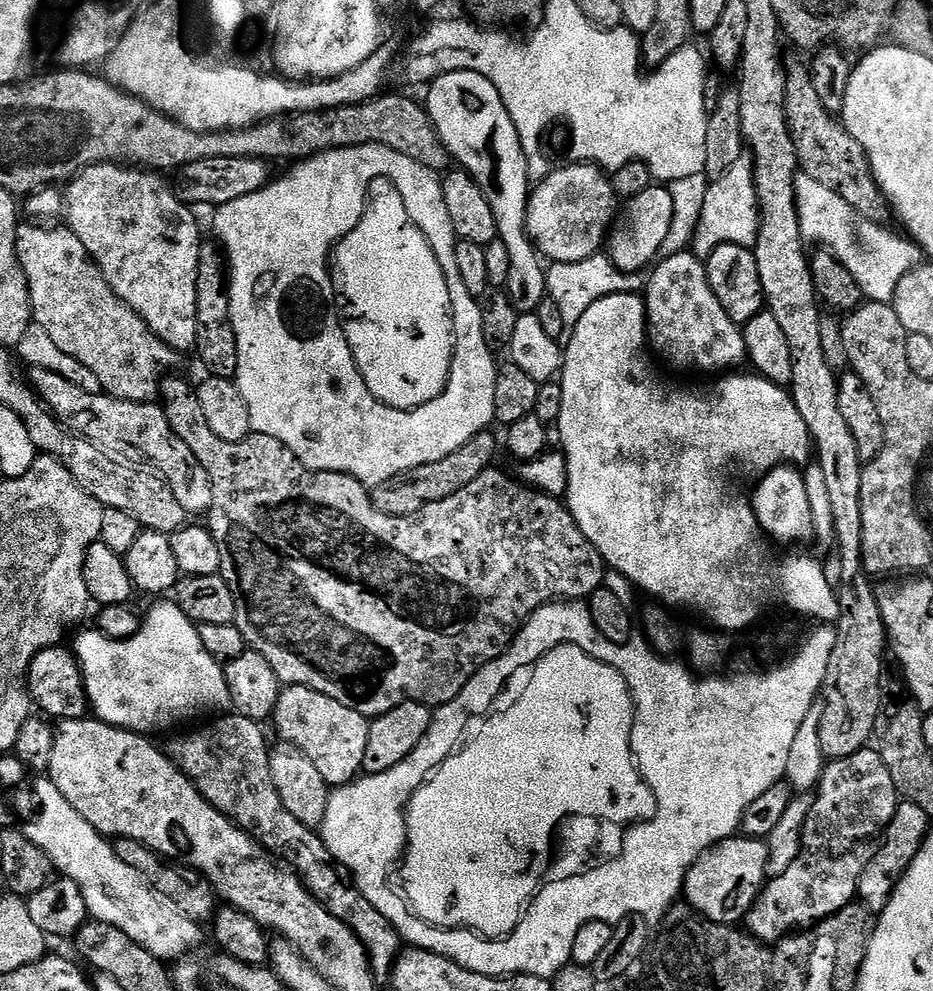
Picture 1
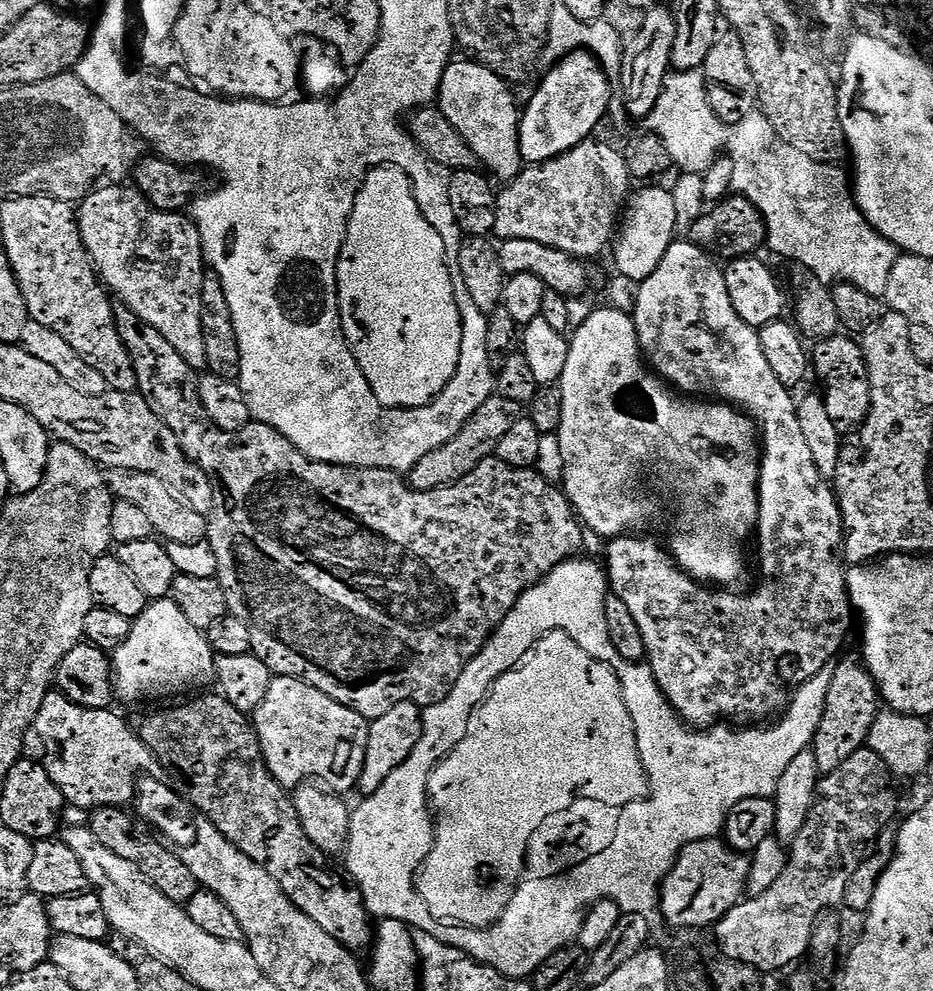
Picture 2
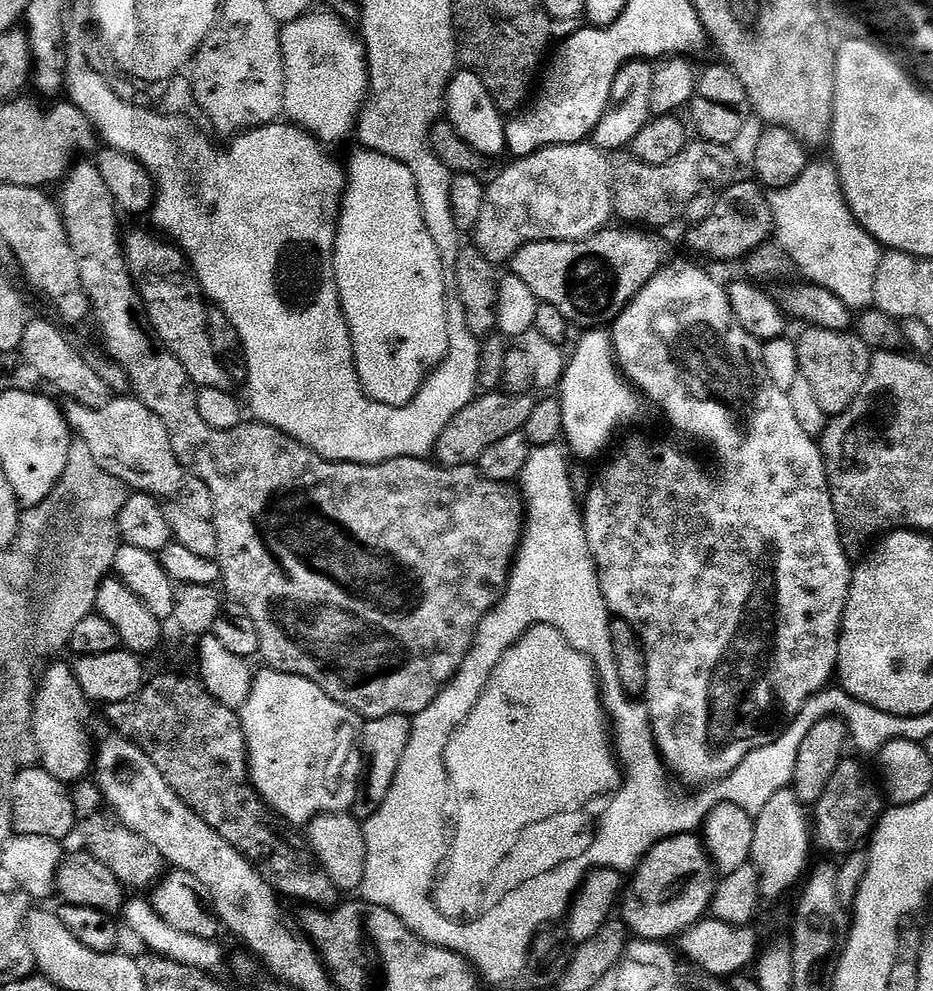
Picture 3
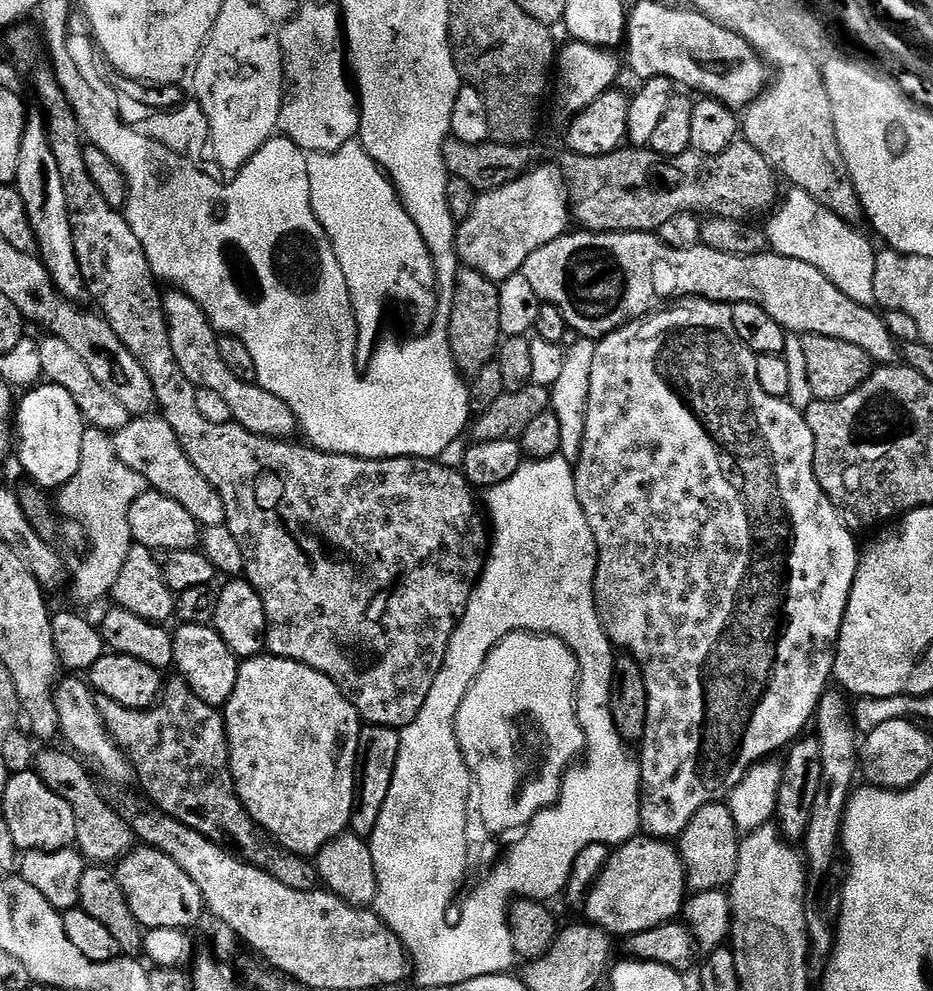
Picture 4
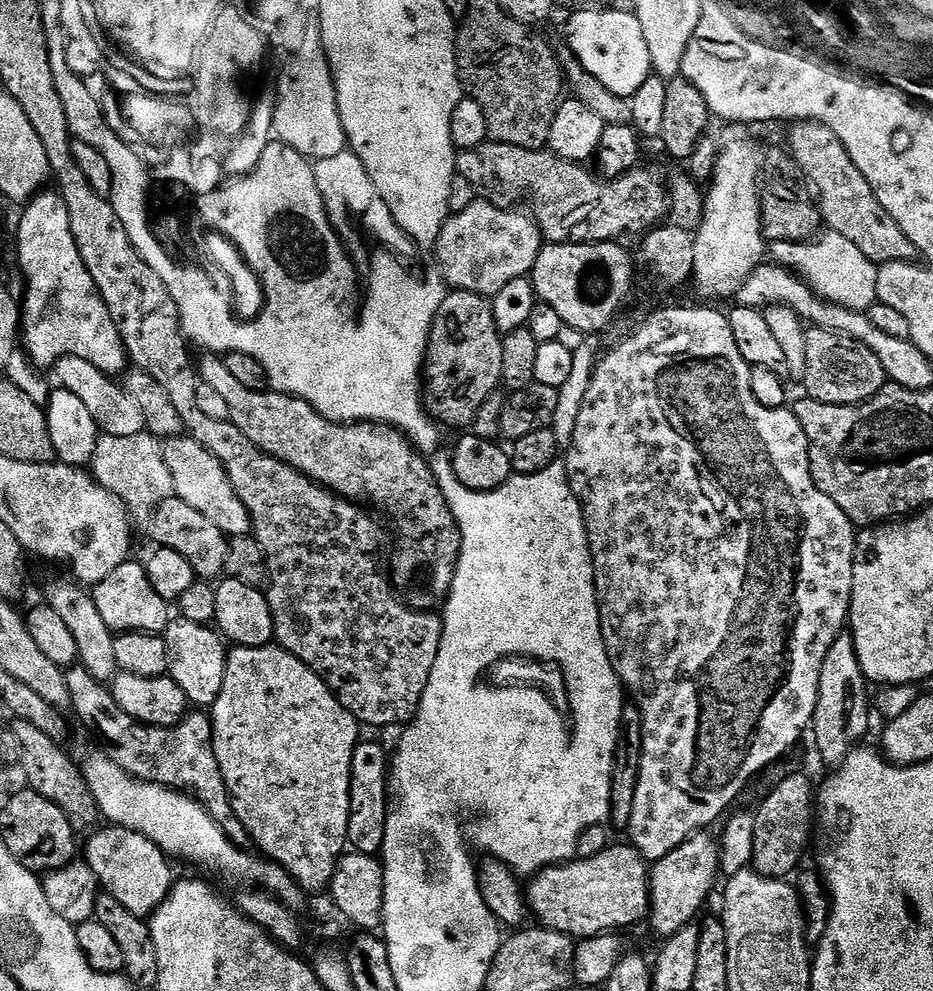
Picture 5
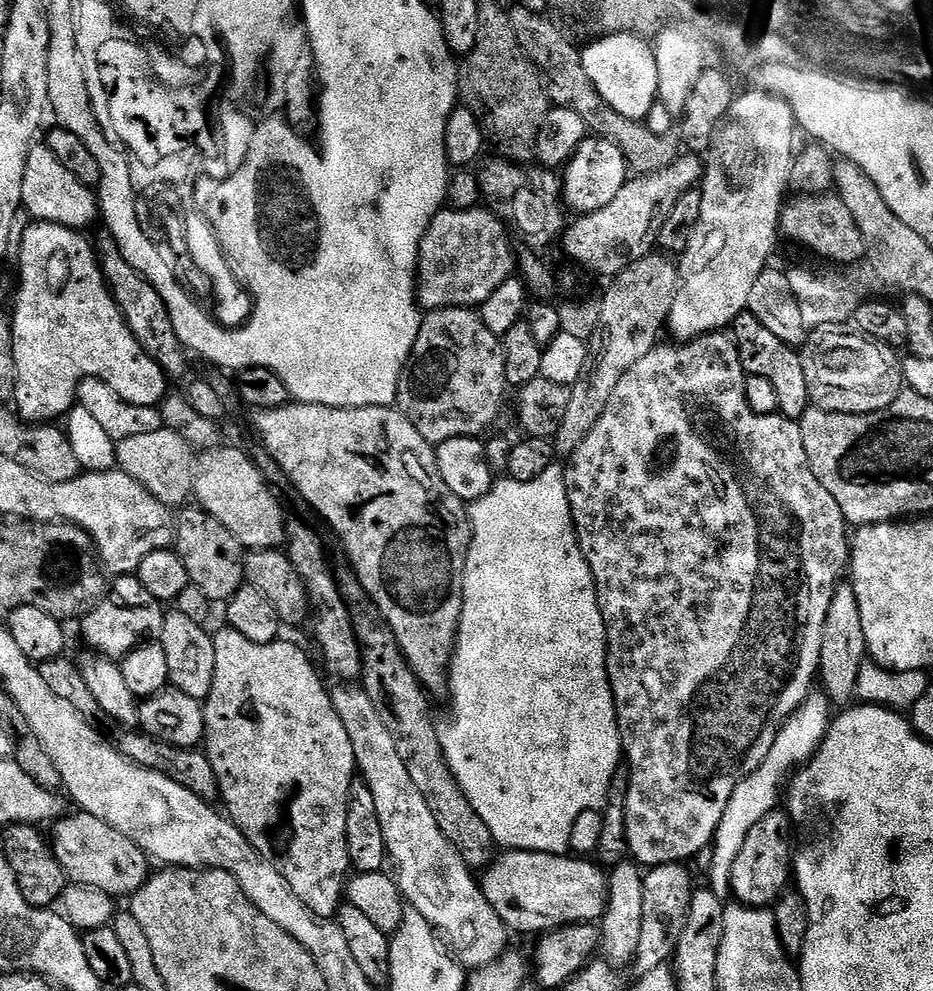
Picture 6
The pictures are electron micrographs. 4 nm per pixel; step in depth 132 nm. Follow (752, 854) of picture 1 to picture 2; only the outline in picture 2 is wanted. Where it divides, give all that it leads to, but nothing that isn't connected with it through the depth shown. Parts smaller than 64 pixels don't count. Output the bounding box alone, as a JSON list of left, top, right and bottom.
[660,839,748,930]

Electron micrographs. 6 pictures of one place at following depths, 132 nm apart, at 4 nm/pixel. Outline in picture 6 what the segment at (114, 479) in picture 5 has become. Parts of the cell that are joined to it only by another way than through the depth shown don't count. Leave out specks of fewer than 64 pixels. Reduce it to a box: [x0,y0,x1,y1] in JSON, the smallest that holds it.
[116,428,196,506]

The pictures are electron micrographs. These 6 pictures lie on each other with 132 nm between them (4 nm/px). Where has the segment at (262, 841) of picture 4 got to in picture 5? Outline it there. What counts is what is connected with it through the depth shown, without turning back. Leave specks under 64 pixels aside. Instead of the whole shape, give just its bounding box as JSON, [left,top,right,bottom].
[64,662,249,850]

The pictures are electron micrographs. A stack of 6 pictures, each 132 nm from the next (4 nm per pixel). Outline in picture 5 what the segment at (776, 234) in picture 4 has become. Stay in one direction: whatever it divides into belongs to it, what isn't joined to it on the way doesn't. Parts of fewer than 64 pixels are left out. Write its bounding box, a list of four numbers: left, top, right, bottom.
[770,230,878,313]

